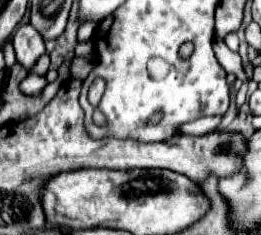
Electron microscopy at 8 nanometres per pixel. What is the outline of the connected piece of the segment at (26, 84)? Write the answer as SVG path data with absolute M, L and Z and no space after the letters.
M28 73L28 75L20 83L19 88L24 95L40 95L45 85L47 85L45 76Z

